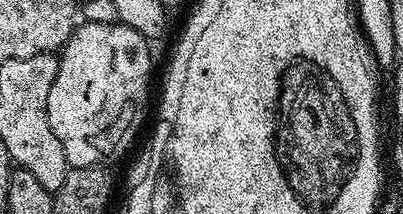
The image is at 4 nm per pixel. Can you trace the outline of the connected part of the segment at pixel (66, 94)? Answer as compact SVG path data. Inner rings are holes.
M88 22L78 23L73 29L65 47L60 49L57 62L57 73L55 82L47 94L47 118L51 130L55 130L55 138L63 142L63 154L67 154L67 162L70 168L91 167L89 160L95 160L98 165L104 165L101 156L109 156L109 152L117 152L117 148L130 151L134 143L129 136L138 139L133 128L140 133L143 124L147 120L147 112L141 109L141 104L147 108L151 104L149 87L151 80L146 78L145 72L154 75L155 64L149 57L150 41L144 36L137 40L139 34L120 22L116 24L90 24Z

